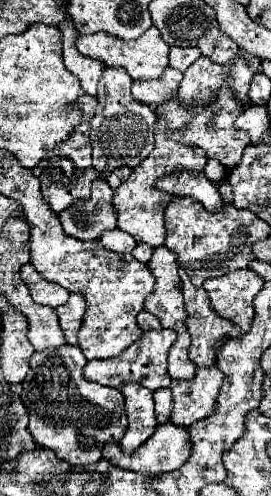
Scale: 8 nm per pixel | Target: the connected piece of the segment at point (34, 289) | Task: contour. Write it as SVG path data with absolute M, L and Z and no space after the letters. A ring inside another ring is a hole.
M26 263L20 271L22 279L28 281L28 287L30 287L30 293L32 293L32 299L40 305L48 305L48 307L60 307L68 301L70 293L60 287L58 283L52 283L48 279L44 279L34 267L32 263Z

